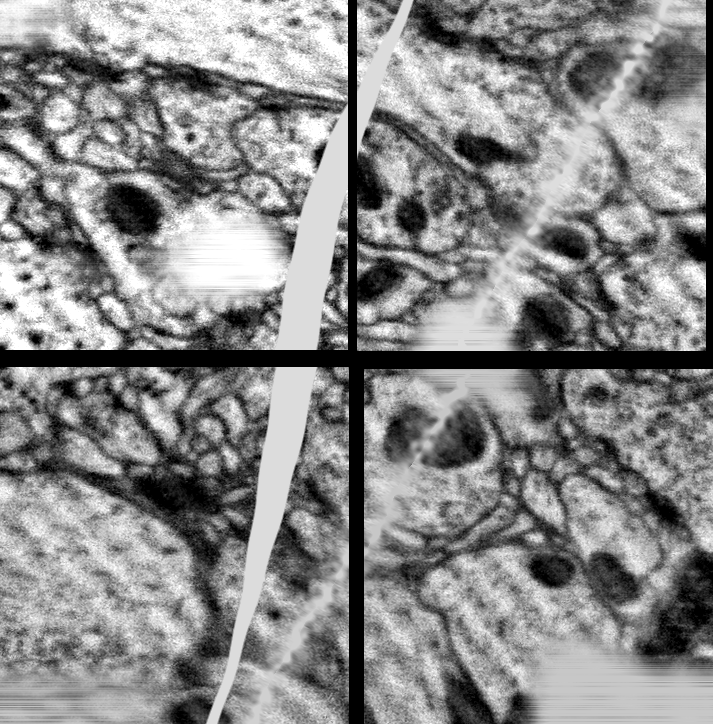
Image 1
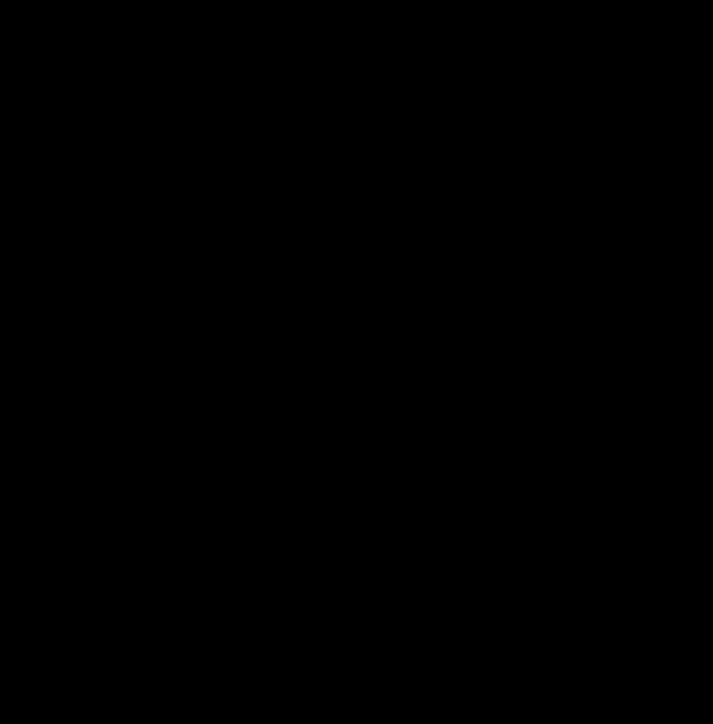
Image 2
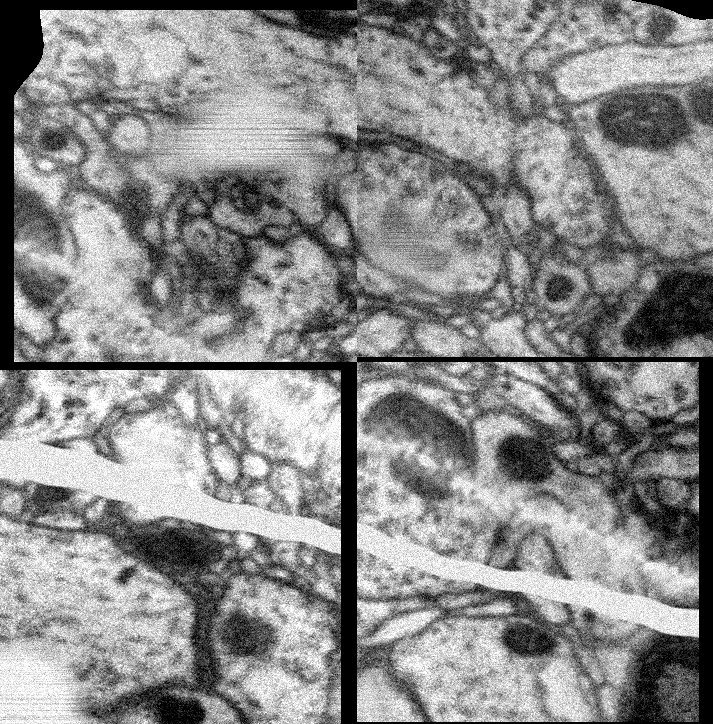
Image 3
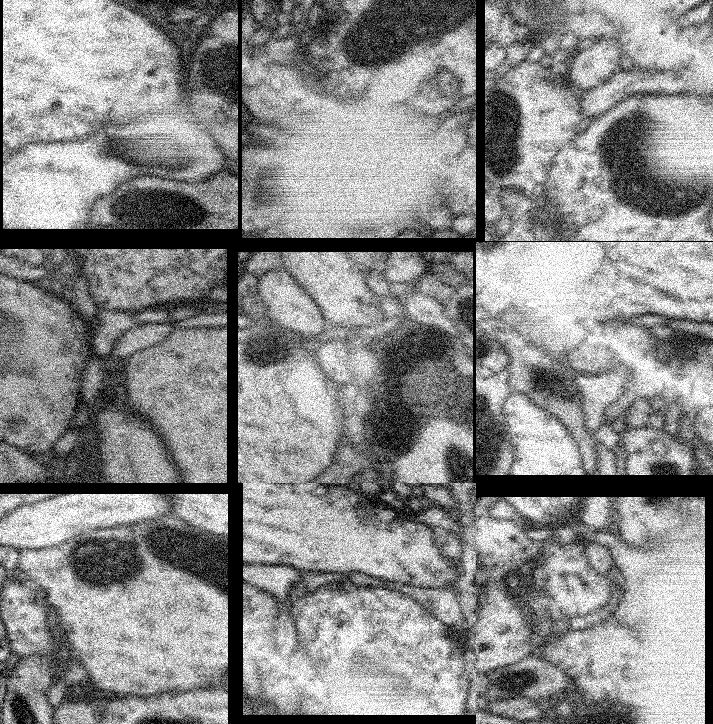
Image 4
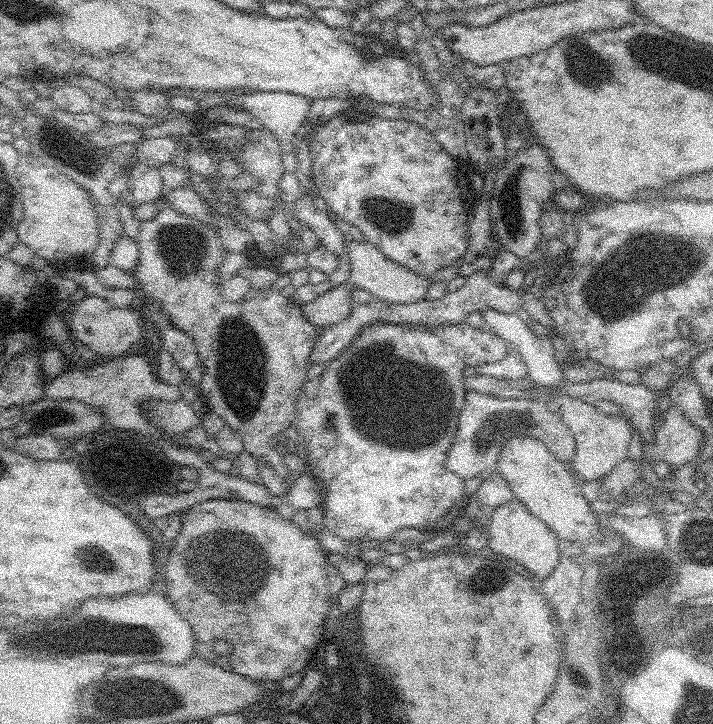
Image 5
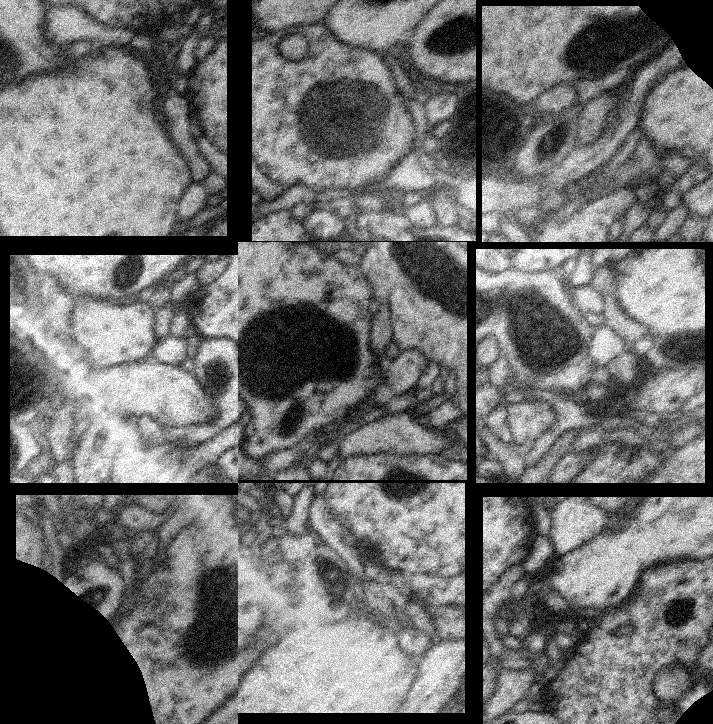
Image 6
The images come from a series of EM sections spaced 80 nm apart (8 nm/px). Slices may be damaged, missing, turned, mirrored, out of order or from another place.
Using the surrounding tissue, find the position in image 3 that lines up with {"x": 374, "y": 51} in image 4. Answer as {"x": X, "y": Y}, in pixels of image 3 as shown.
{"x": 645, "y": 341}

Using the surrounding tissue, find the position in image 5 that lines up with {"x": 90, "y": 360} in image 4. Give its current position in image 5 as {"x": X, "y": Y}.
{"x": 331, "y": 589}

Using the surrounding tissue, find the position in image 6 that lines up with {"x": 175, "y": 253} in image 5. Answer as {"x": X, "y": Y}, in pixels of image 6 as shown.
{"x": 553, "y": 336}

